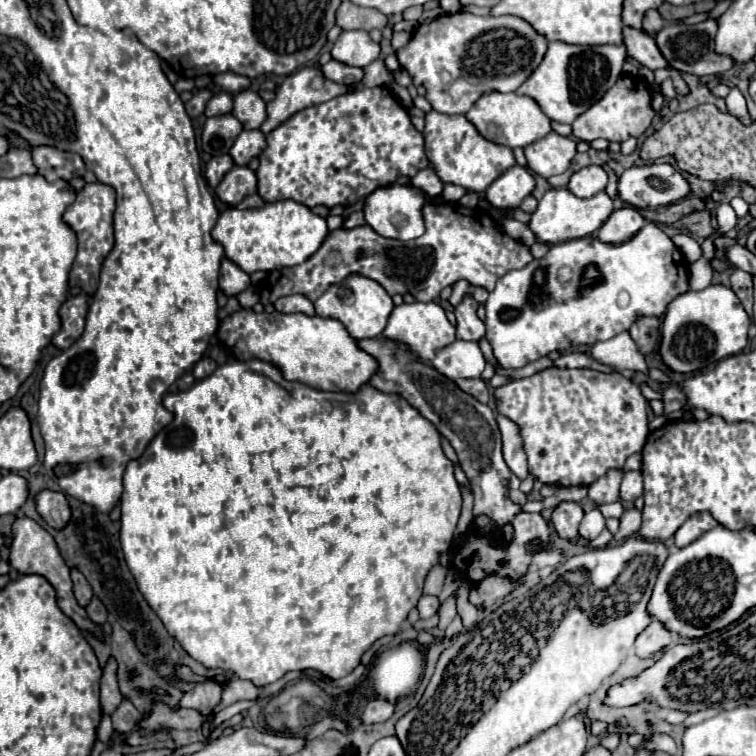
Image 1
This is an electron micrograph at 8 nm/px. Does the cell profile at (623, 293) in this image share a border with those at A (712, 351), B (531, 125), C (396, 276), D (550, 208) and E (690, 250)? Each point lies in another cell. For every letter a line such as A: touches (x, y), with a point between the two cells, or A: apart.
A: touches (671, 300)
B: apart
C: touches (510, 270)
D: touches (572, 239)
E: touches (679, 251)

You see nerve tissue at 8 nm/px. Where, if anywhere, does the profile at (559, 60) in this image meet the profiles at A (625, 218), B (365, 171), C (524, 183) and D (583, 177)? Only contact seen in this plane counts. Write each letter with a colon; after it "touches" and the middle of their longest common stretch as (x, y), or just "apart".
A: apart
B: apart
C: apart
D: apart

